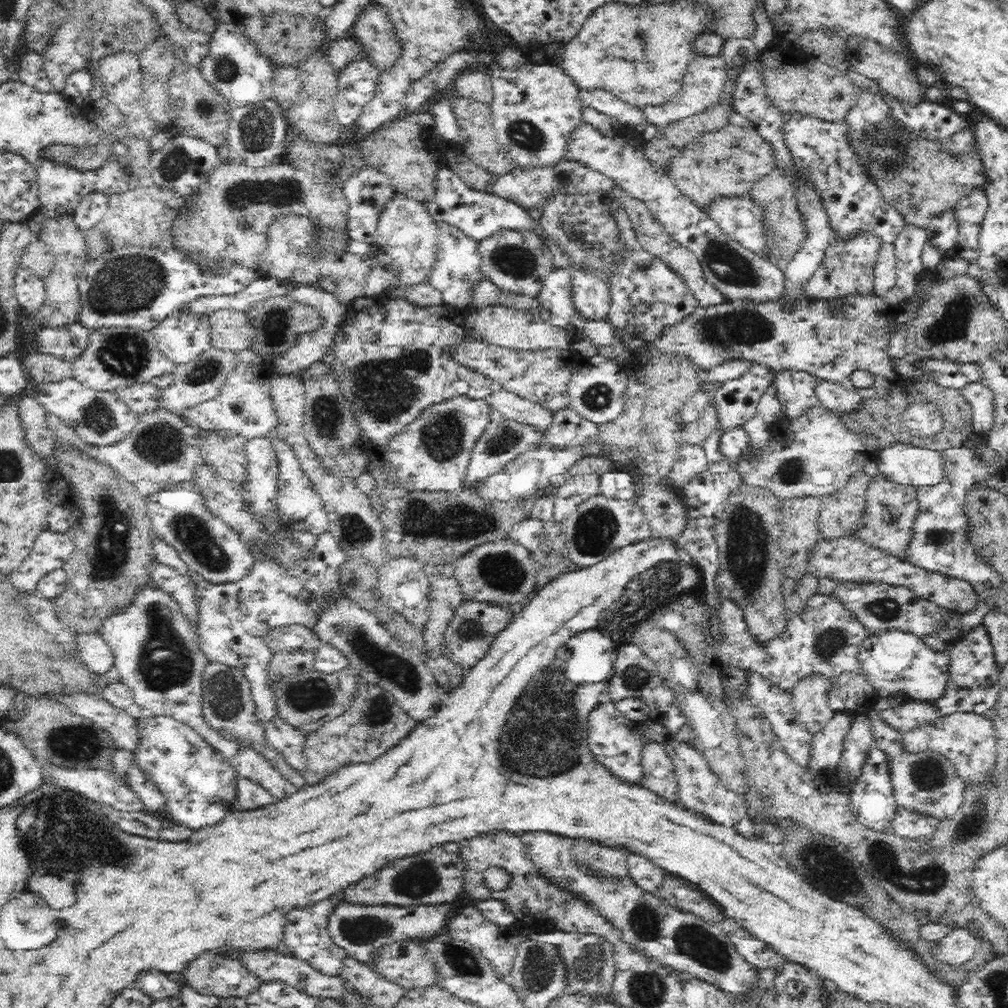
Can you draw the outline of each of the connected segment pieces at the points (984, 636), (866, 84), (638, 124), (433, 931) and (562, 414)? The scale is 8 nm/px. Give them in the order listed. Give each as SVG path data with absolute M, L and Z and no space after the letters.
M978 625L970 632L960 635L954 640L947 654L948 680L943 693L935 700L929 702L938 717L955 712L972 712L984 715L994 706L1000 694L1000 661L996 657L992 641L992 633L988 625Z
M855 70L850 72L850 78L852 78L852 82L854 82L860 89L864 89L872 96L883 100L887 104L892 116L902 120L908 127L920 131L920 134L924 135L924 137L938 137L938 139L943 139L959 130L966 129L967 126L969 126L968 122L966 122L966 118L964 118L958 111L954 111L952 107L926 100L922 100L916 104L908 103L904 101L902 97L892 95L890 91L886 91L886 89L880 85L878 80L868 78Z
M581 89L580 98L583 105L594 107L594 109L607 114L621 126L626 124L638 130L645 140L654 138L660 126L652 123L646 115L646 111L634 104L628 103L614 96L604 89Z
M342 901L330 914L327 931L334 939L336 946L345 948L347 954L366 963L382 944L437 935L445 925L446 917L450 911L449 905L444 903L398 907L393 905L358 905Z
M569 407L554 411L551 416L551 422L544 428L519 420L491 420L482 436L471 448L471 460L465 476L466 486L471 487L479 480L486 480L492 474L502 472L510 462L514 462L516 458L532 450L538 450L538 448L554 450L568 445L584 447L592 444L596 439L596 425Z

